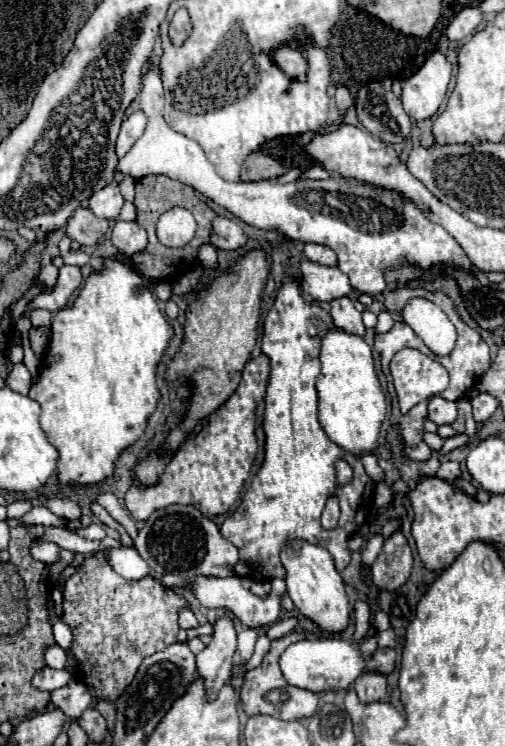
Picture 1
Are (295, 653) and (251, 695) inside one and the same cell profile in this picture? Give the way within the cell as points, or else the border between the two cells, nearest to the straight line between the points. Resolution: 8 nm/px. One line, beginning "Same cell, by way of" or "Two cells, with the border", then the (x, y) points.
Two cells, with the border (308, 637), (295, 644), (290, 644), (284, 650), (284, 653), (280, 656), (280, 670), (290, 686), (320, 694)

